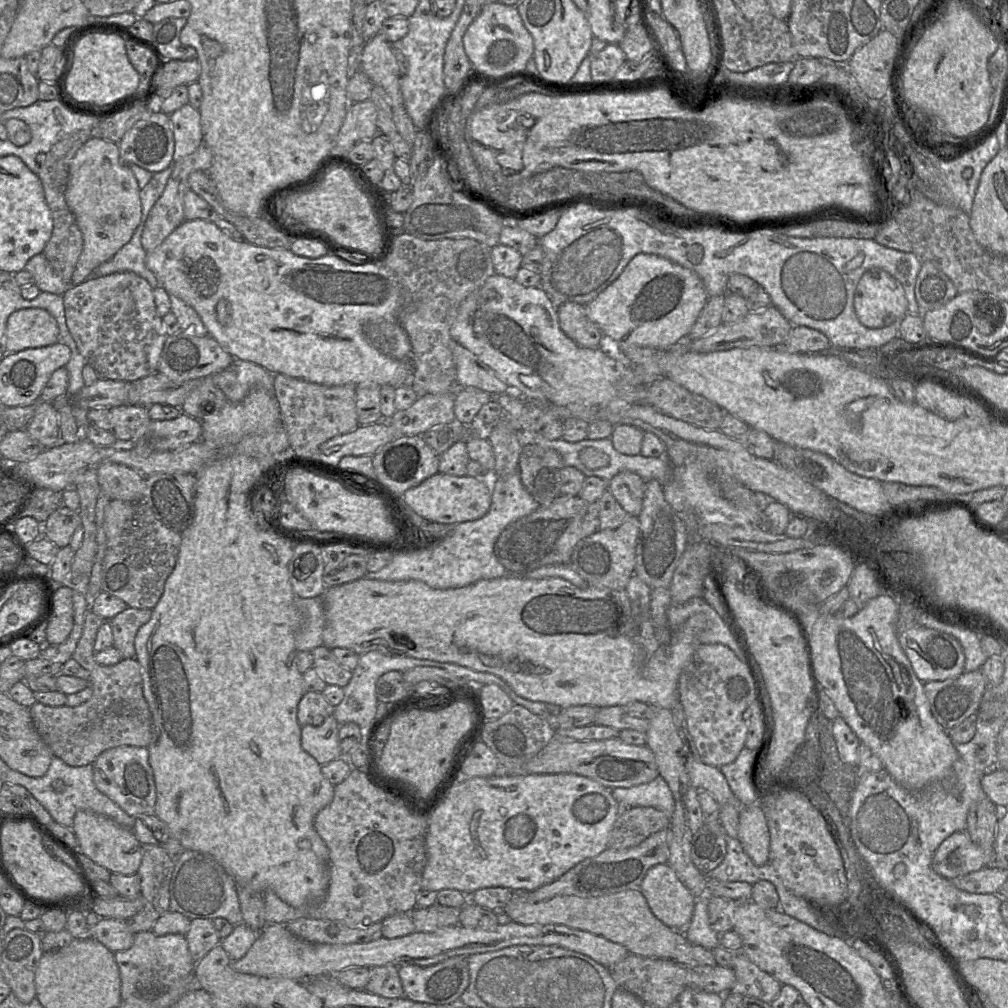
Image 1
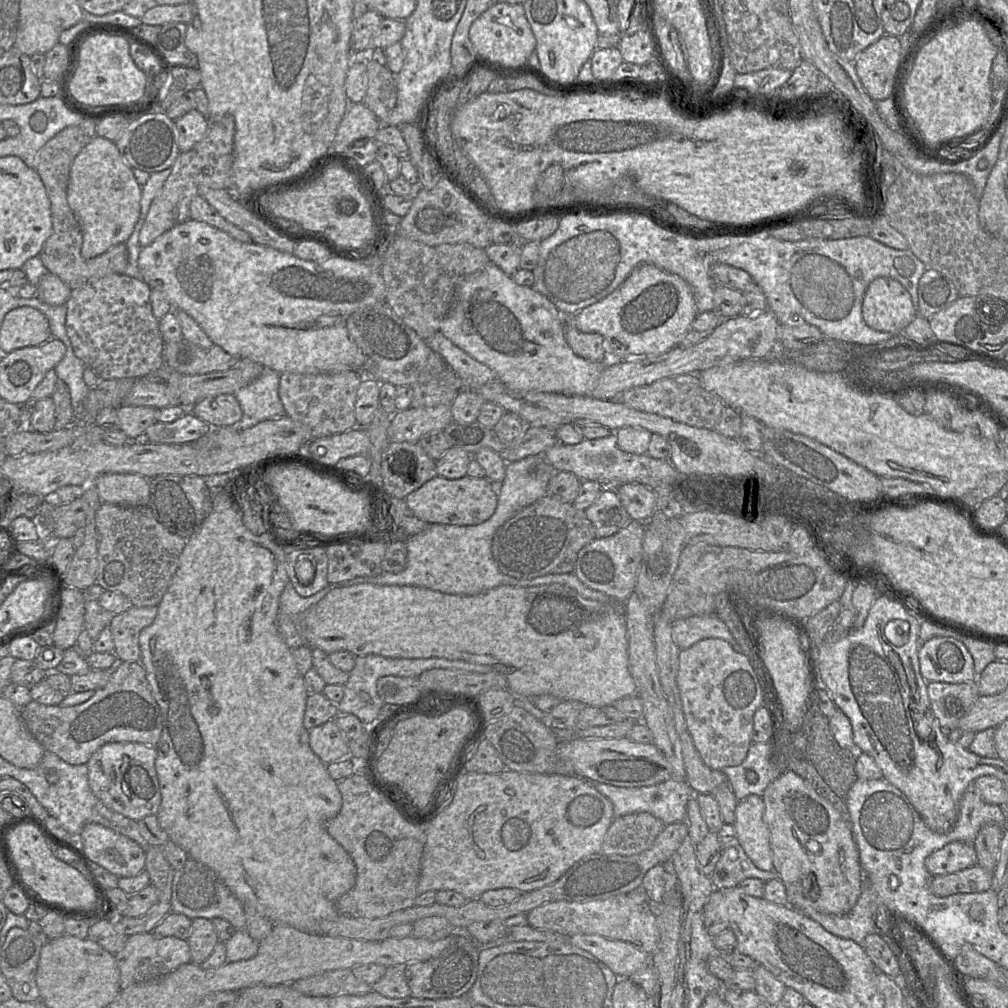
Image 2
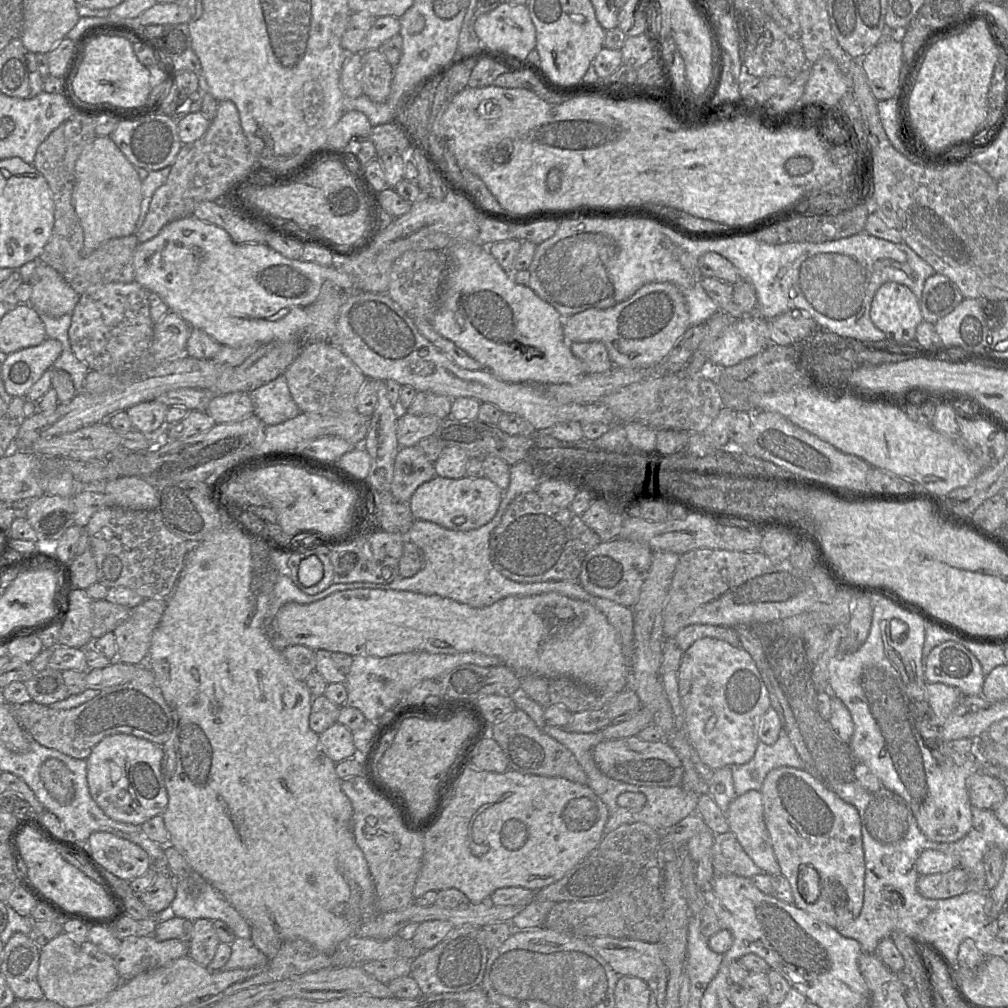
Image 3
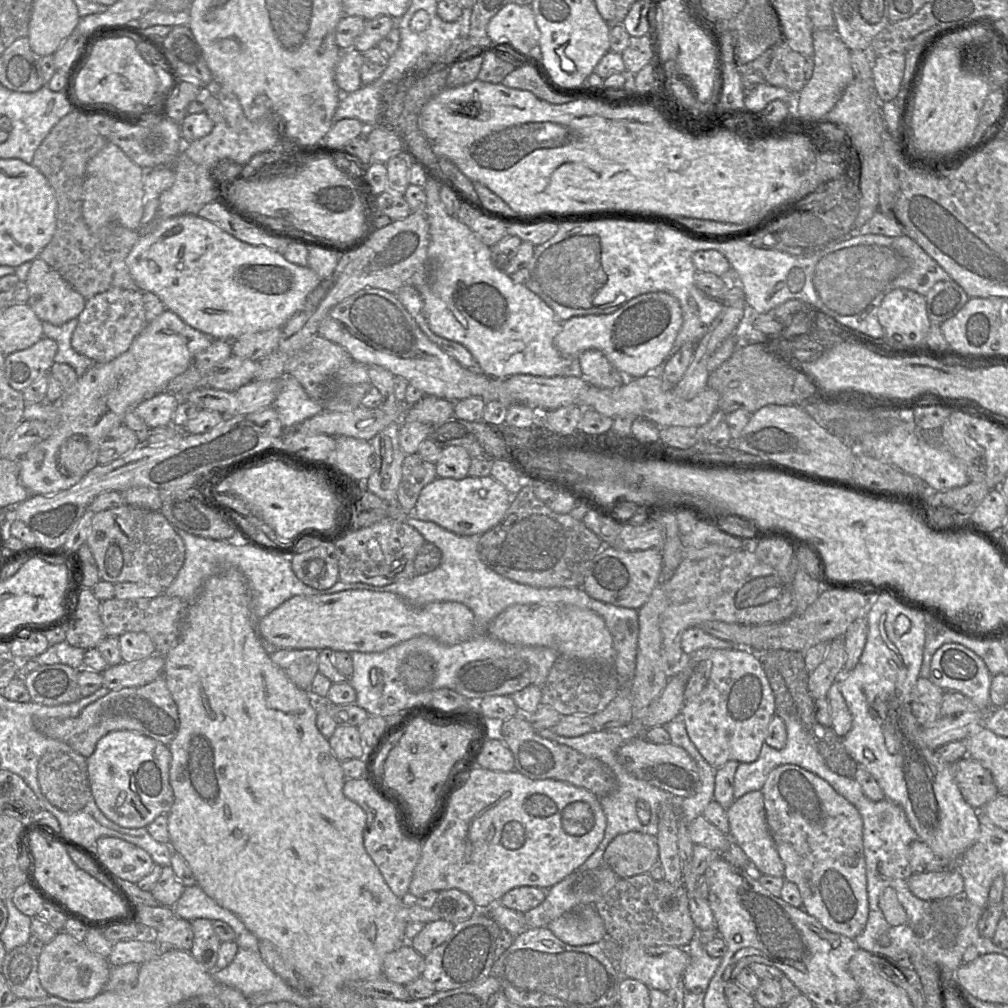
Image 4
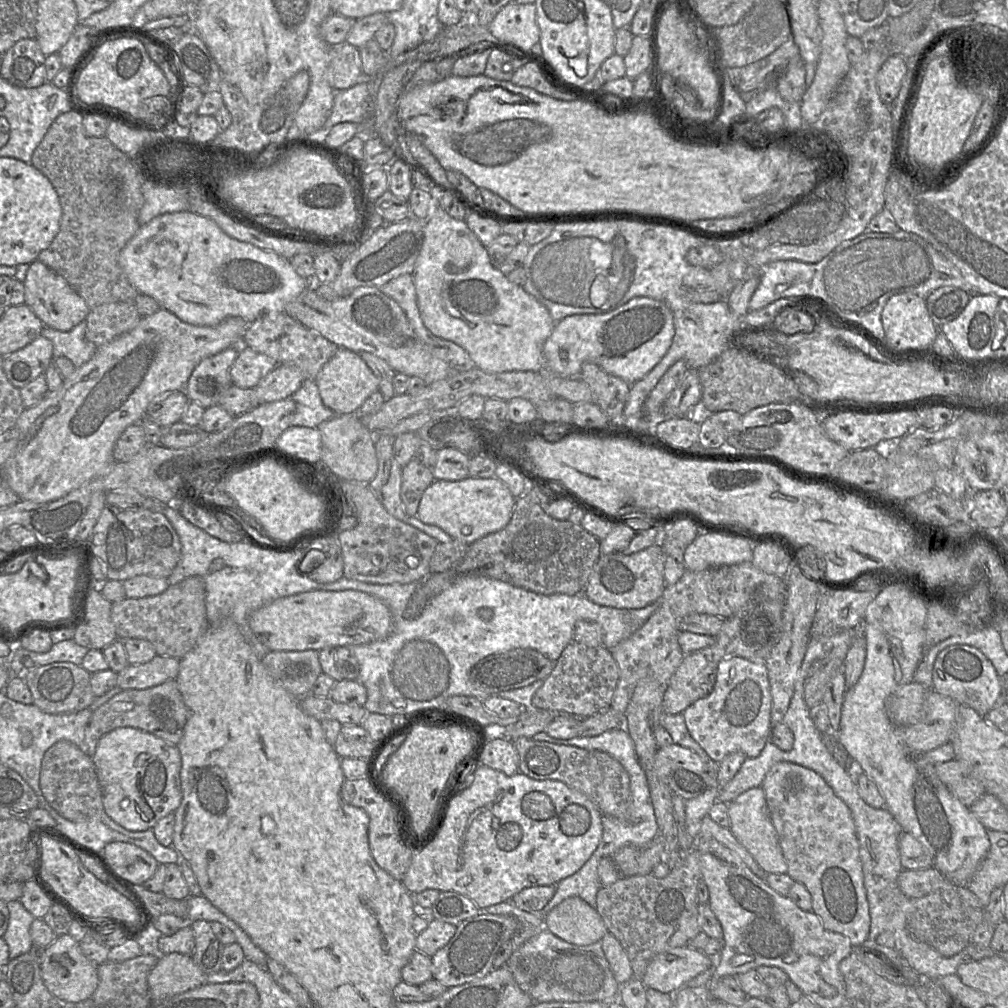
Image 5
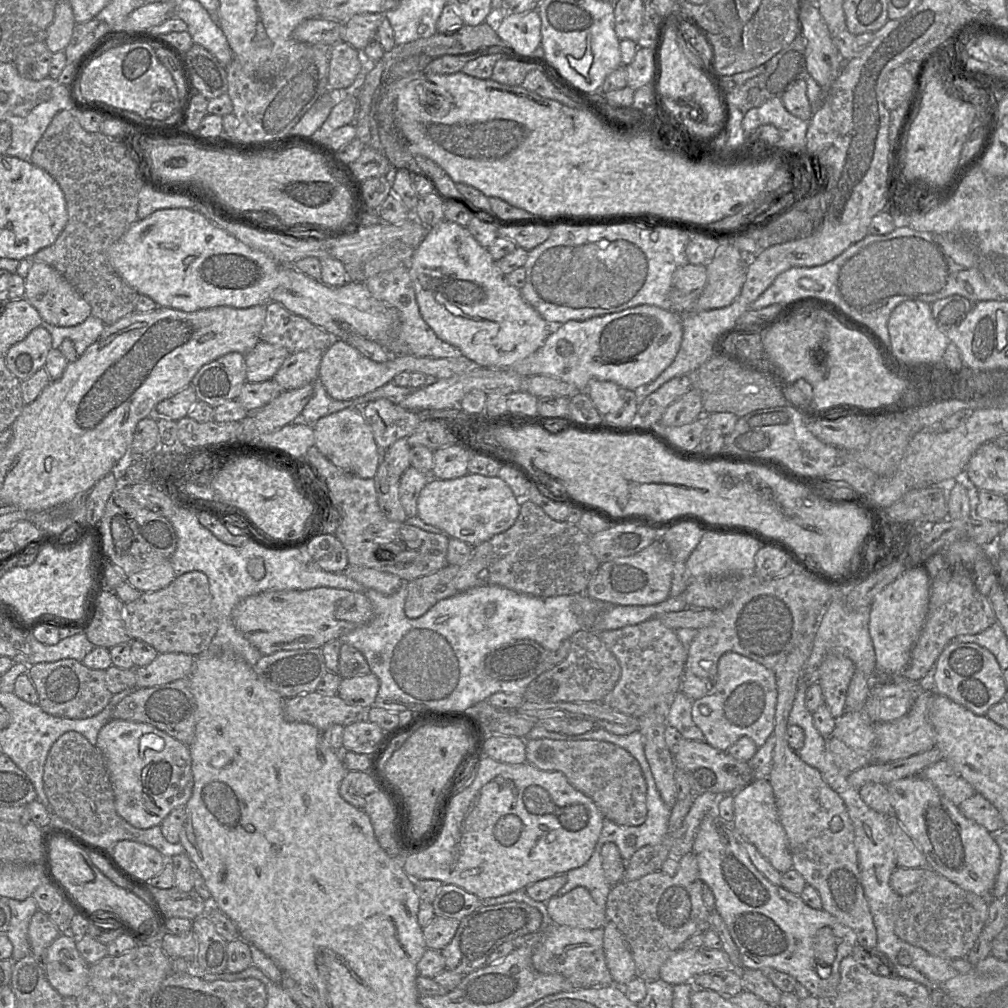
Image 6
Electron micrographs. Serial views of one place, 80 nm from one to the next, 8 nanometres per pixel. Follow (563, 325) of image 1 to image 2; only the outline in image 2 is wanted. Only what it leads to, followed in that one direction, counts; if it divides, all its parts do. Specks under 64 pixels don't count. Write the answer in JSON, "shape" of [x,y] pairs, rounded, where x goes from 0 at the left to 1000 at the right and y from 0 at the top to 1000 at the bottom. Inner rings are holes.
{"shape":[[[561,315],[561,335],[571,352],[589,360],[601,359],[601,338],[596,331],[576,329],[567,315]]]}

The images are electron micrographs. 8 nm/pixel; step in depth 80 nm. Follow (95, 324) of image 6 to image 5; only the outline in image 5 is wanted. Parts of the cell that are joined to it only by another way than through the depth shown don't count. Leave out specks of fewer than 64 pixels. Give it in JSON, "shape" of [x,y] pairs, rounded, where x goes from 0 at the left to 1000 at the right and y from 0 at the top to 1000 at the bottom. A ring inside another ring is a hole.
{"shape":[[[82,317],[68,328],[59,328],[45,323],[41,332],[53,340],[53,355],[63,353],[67,355],[75,365],[87,359],[96,343],[84,334],[85,318]]]}

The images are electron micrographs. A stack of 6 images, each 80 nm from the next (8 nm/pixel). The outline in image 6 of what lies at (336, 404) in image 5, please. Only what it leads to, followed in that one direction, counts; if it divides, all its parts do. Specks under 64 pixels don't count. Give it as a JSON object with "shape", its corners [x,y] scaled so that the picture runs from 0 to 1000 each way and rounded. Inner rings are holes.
{"shape":[[[330,337],[320,350],[315,366],[315,378],[321,383],[327,394],[335,398],[360,393],[382,381],[398,369],[417,369],[426,376],[446,375],[450,372],[466,369],[478,363],[461,353],[453,355],[413,354],[409,352],[388,353],[382,359],[371,359],[361,354],[354,346],[340,337]]]}

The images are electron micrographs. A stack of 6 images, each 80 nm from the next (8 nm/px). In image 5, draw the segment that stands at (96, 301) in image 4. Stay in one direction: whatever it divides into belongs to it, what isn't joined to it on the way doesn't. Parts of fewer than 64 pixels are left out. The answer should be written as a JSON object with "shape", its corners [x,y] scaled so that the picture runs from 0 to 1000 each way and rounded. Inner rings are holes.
{"shape":[[[110,300],[90,306],[84,318],[84,334],[96,344],[129,328],[140,313],[134,300]]]}

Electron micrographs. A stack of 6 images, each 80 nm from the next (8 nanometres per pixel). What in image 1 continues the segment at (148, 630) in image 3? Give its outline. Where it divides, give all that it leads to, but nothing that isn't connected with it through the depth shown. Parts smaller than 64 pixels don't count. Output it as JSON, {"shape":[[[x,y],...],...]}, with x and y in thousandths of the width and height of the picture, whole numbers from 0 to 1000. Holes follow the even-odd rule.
{"shape":[[[126,602],[109,615],[112,641],[120,648],[121,654],[134,653],[134,631],[138,623],[149,615],[150,610],[151,604]]]}

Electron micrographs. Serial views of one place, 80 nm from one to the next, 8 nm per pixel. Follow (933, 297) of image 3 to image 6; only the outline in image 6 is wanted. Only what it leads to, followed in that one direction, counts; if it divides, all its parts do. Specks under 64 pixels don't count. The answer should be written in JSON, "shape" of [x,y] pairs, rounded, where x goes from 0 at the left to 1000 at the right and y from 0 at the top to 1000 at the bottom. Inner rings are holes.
{"shape":[[[943,293],[924,301],[924,309],[931,324],[939,329],[949,324],[968,301],[953,293]]]}

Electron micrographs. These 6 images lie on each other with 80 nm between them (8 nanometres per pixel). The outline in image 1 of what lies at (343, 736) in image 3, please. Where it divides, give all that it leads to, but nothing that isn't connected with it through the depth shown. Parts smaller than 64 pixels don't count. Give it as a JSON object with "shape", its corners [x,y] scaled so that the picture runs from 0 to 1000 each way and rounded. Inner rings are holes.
{"shape":[[[330,709],[322,712],[317,720],[299,721],[300,742],[317,759],[339,750],[335,734],[336,717]]]}

